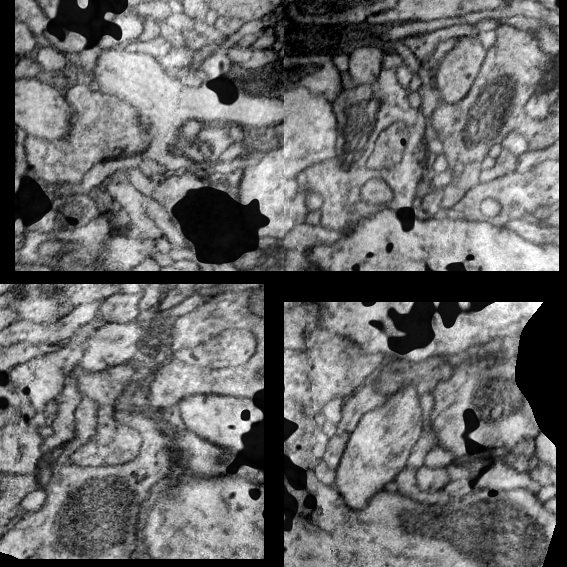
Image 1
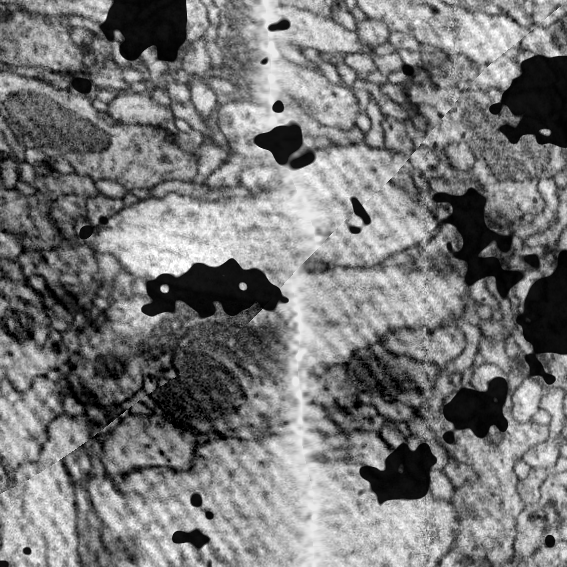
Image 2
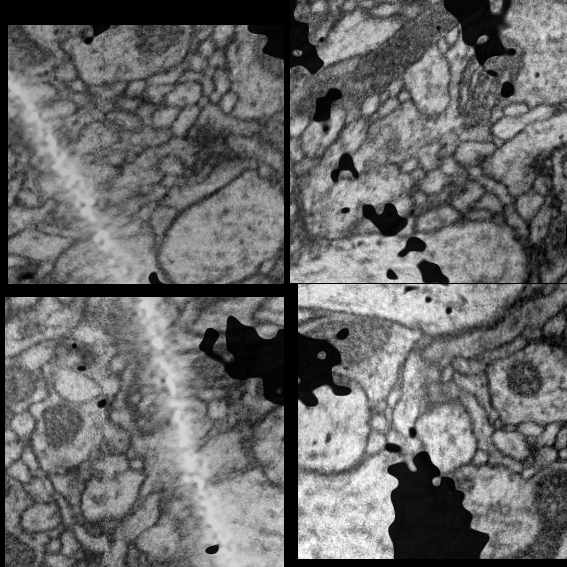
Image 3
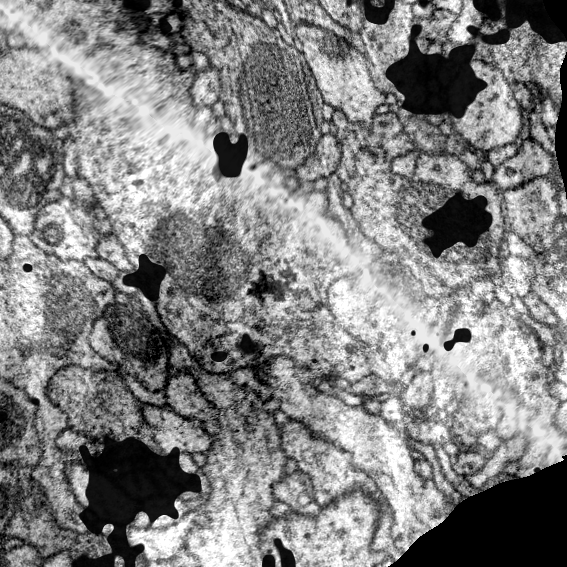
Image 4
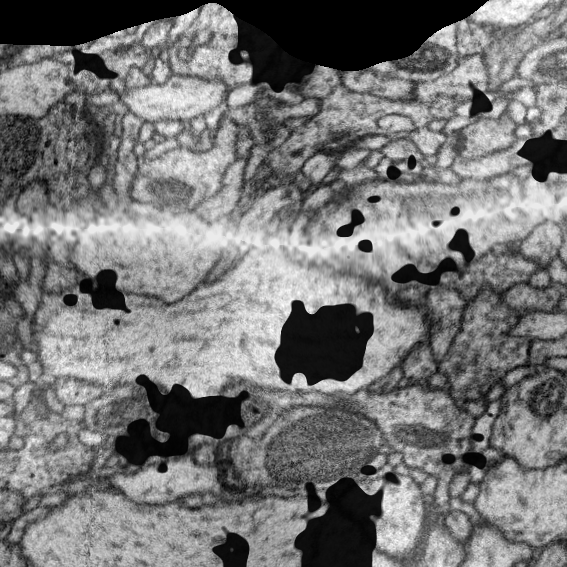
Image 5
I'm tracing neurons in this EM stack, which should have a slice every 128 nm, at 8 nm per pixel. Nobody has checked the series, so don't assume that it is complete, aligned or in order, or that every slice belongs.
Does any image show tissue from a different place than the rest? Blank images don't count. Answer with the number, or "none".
4

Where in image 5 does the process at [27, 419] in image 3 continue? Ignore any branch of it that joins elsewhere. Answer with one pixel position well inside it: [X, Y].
[1, 429]

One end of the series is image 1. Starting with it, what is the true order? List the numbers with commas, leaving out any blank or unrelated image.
1, 3, 2, 5

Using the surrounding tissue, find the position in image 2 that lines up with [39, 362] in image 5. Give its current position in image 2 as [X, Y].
[502, 312]

